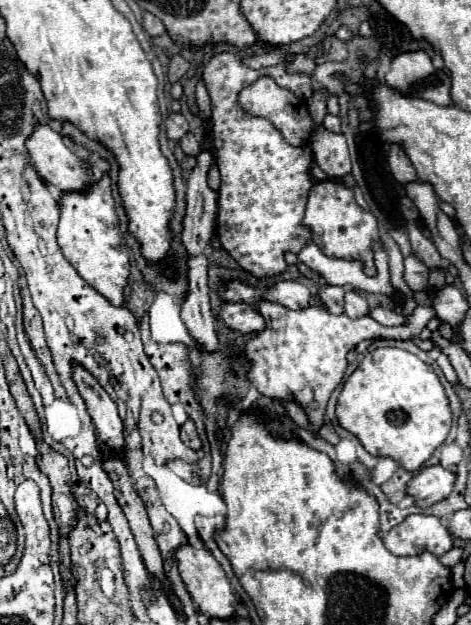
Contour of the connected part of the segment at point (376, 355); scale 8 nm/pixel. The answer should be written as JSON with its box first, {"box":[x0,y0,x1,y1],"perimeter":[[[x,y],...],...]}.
{"box":[337,348,451,472],"perimeter":[[[375,348],[347,378],[337,400],[339,424],[359,438],[373,456],[389,456],[407,472],[417,472],[447,438],[451,410],[433,368],[401,348]]]}

